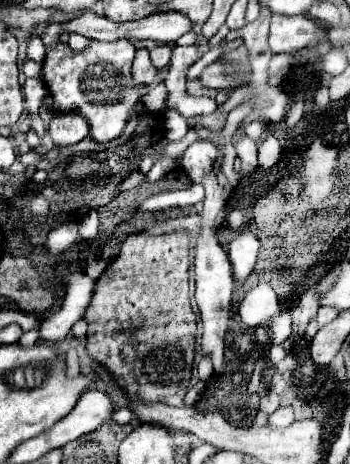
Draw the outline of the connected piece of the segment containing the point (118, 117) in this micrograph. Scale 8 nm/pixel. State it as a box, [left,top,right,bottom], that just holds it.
[42,39,146,141]

